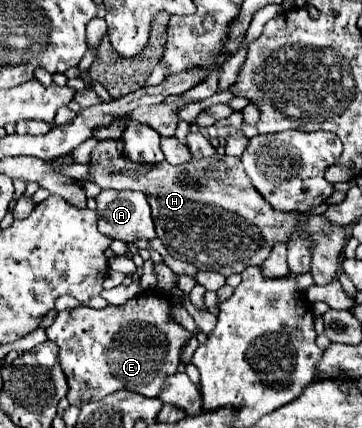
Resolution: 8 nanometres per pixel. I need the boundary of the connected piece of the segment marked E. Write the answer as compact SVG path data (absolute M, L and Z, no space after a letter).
M143 292L121 306L107 306L103 310L79 306L79 308L63 310L57 314L55 322L47 328L47 336L59 346L59 364L69 384L65 396L67 402L83 404L89 400L101 400L117 390L131 390L147 398L157 398L165 378L177 372L181 348L193 334L189 334L171 318L171 302L167 296Z

